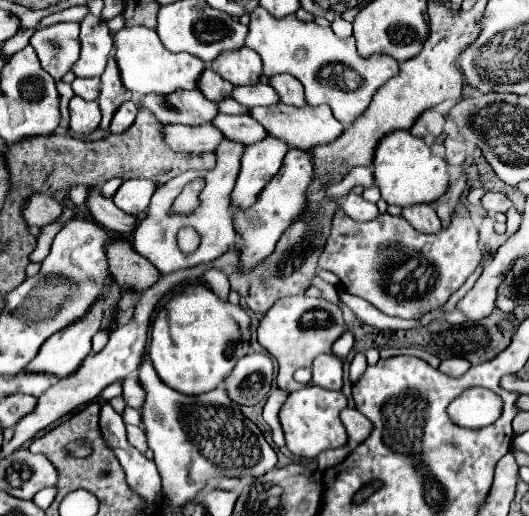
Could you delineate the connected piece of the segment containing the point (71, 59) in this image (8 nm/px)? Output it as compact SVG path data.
M58 22L46 28L38 28L30 44L34 46L42 68L58 82L78 60L80 40L78 40L78 22Z

